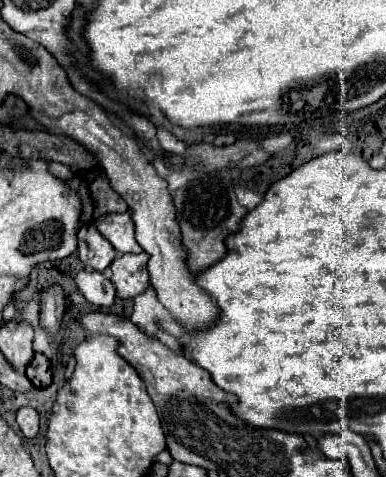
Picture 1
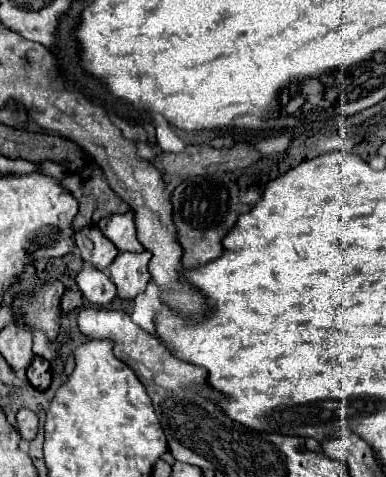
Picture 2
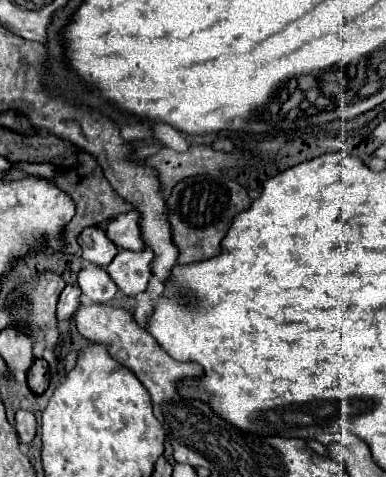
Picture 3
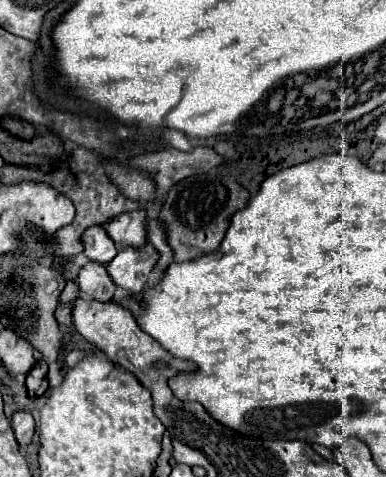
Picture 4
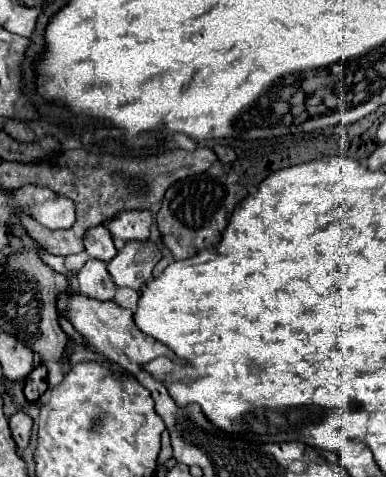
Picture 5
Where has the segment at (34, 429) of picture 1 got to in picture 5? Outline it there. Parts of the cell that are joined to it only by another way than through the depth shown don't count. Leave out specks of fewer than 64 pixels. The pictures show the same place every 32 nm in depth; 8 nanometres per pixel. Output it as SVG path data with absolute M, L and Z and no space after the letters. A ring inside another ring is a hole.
M16 412L14 416L10 416L8 422L10 422L10 432L12 432L12 438L16 442L16 448L18 448L18 452L22 452L30 440L32 418L26 416L24 412Z

